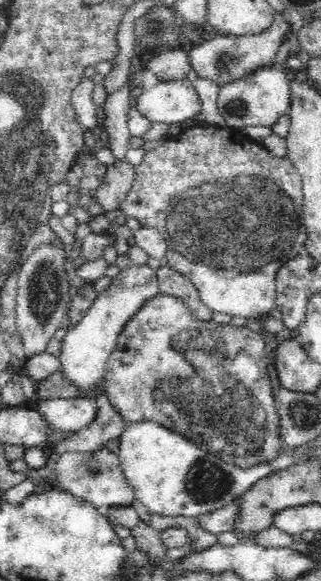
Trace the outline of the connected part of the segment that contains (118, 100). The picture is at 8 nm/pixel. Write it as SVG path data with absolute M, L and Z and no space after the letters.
M129 85L109 94L103 107L105 113L104 127L111 141L110 148L115 154L115 159L123 158L131 153L129 142L132 135L128 128L131 109Z

